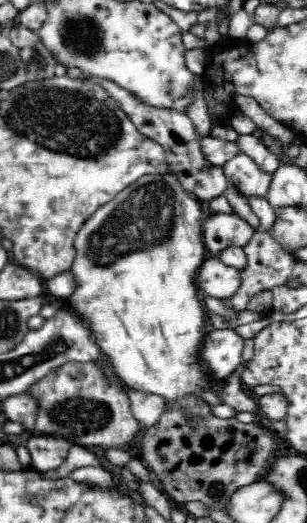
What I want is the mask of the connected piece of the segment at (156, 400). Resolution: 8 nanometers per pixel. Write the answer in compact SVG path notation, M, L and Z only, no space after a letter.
M128 387L128 397L132 402L132 414L142 422L142 429L156 425L170 405L166 397L138 388Z

